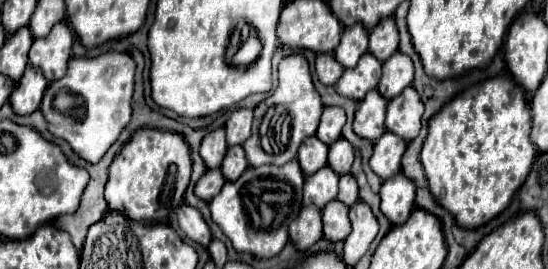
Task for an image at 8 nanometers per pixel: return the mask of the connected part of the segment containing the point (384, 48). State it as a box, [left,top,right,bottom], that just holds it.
[369,17,399,61]

